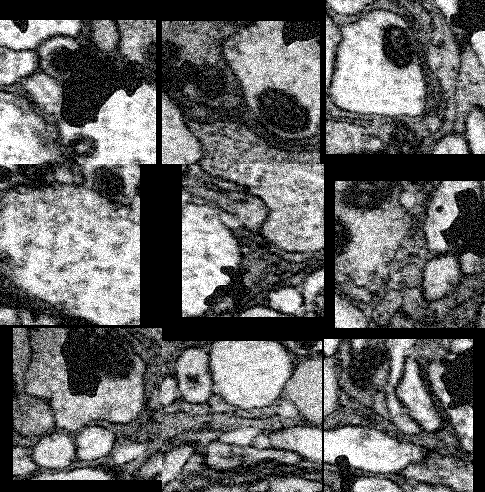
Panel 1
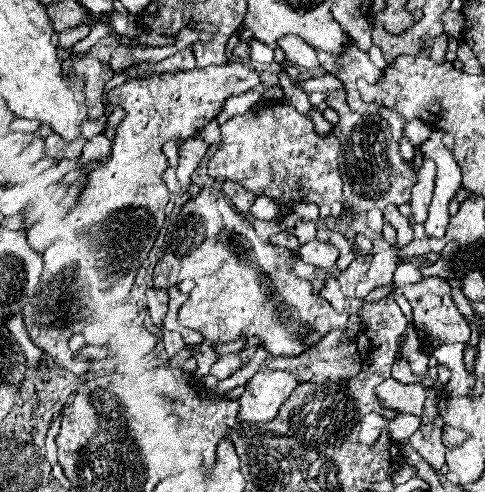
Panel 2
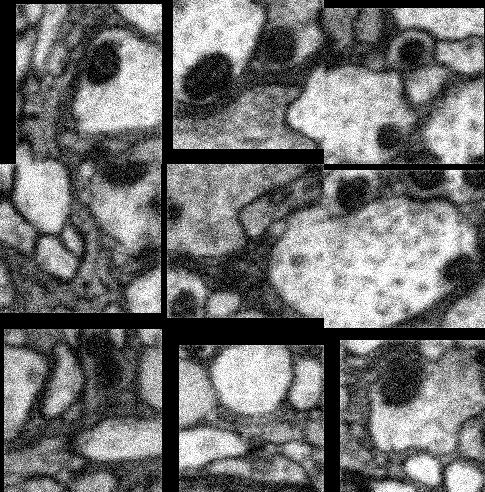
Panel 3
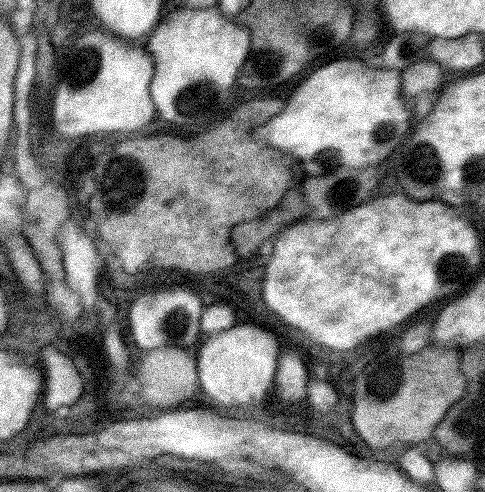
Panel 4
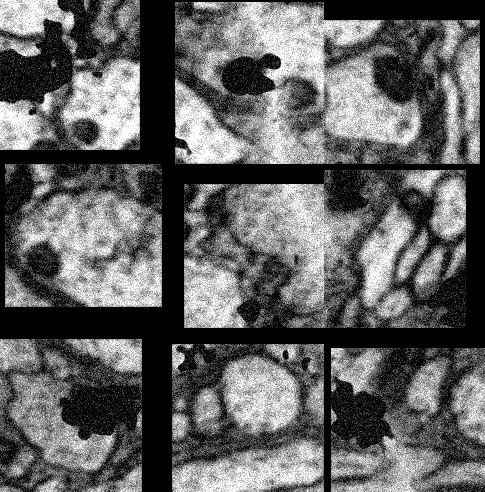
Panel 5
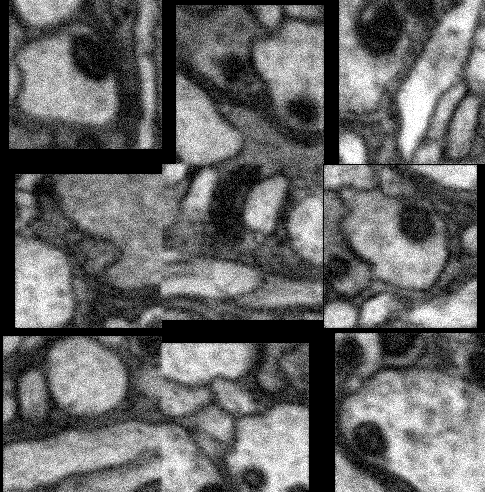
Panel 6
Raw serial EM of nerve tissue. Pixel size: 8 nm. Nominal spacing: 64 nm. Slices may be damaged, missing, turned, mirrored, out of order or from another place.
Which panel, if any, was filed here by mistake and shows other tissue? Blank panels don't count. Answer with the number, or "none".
2

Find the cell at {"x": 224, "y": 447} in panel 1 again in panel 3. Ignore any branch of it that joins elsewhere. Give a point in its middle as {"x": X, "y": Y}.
{"x": 259, "y": 467}

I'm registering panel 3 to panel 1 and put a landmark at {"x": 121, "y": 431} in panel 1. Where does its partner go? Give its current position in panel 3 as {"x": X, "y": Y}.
{"x": 392, "y": 456}

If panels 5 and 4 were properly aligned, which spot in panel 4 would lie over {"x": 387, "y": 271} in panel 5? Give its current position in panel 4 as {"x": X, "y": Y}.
{"x": 73, "y": 277}

